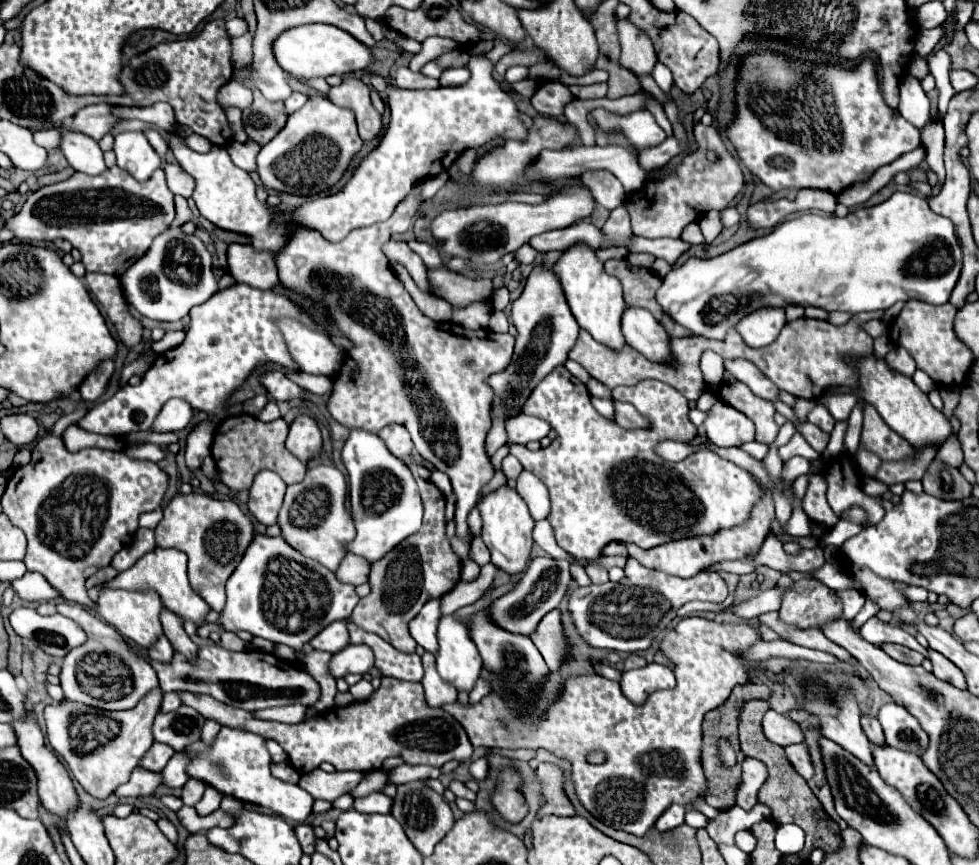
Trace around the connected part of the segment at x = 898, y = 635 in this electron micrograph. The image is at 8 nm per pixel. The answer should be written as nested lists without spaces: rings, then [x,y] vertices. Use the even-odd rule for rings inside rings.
[[[869,618],[869,620],[861,626],[861,636],[863,636],[867,642],[875,644],[875,646],[885,644],[885,642],[893,642],[893,644],[901,644],[901,646],[907,646],[907,648],[911,648],[911,650],[917,650],[917,652],[921,652],[925,658],[929,658],[927,650],[925,650],[911,634],[907,634],[907,632],[903,630],[903,626],[899,626],[899,624],[883,624],[883,622],[879,622],[877,618]]]

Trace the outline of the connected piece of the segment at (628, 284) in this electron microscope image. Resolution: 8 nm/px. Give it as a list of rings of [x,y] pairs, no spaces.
[[[621,258],[621,260],[607,260],[605,272],[621,280],[623,298],[625,298],[627,306],[647,308],[657,318],[657,322],[661,322],[661,326],[665,326],[665,332],[669,336],[693,336],[693,332],[689,332],[681,324],[673,322],[673,318],[669,318],[669,314],[665,314],[661,310],[661,306],[657,304],[657,300],[655,300],[657,276],[651,270],[635,268],[625,258]]]

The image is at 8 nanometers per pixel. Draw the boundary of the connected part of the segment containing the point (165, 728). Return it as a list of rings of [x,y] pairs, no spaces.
[[[181,706],[175,712],[159,712],[153,722],[155,742],[171,746],[175,752],[181,752],[187,744],[201,738],[205,718],[189,706]]]

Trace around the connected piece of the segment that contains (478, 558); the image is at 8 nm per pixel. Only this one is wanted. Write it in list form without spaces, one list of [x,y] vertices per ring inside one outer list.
[[[479,536],[473,538],[473,542],[471,542],[469,558],[471,558],[473,562],[477,562],[479,566],[485,566],[485,564],[489,562],[489,550],[487,550],[487,546],[483,544],[483,540],[481,540]]]

